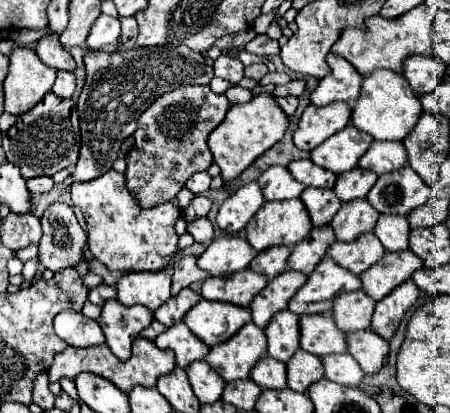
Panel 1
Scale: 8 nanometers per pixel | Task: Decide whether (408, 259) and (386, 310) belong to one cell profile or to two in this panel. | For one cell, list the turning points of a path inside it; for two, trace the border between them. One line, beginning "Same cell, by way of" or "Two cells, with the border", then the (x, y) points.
Two cells, with the border (376, 302), (386, 298), (387, 295), (391, 294), (391, 291), (395, 290), (395, 287), (402, 286), (403, 283), (407, 282), (407, 279), (411, 278)

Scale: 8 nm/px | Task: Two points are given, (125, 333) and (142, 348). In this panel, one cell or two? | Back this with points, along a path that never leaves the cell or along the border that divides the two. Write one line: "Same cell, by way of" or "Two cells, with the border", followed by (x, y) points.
Two cells, with the border (106, 344), (115, 357), (118, 357), (121, 361), (128, 361), (132, 355), (132, 344), (140, 336)

